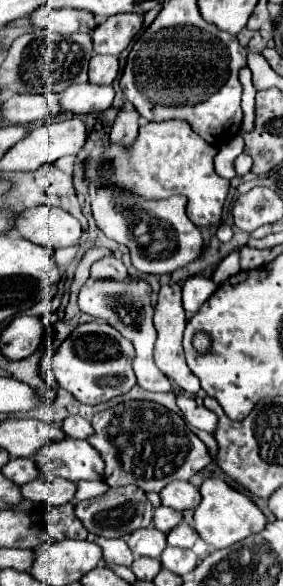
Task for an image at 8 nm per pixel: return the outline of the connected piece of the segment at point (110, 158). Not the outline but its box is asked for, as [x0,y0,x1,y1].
[84,120,228,226]

